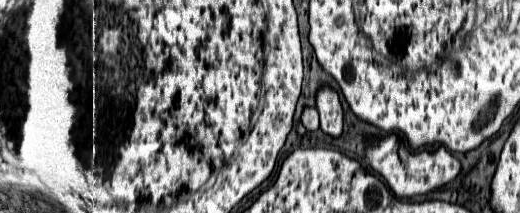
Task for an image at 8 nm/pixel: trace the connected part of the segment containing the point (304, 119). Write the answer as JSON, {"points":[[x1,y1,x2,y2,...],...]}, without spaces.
{"points":[[305,108,303,114,301,114,301,124,307,128,307,130,317,130,319,128,319,114,315,108]]}

